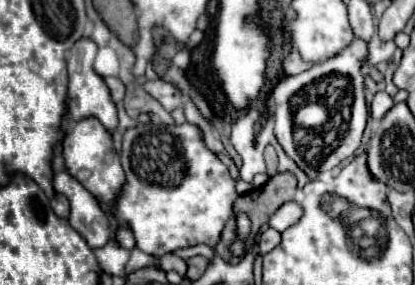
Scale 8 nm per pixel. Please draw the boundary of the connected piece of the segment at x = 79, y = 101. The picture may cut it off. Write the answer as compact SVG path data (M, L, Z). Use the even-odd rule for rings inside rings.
M81 37L65 55L67 69L69 69L69 105L67 117L69 121L79 121L83 117L97 117L109 131L117 127L117 107L109 95L109 87L105 85L103 77L99 77L93 69L93 61L97 55L97 45L89 37Z

